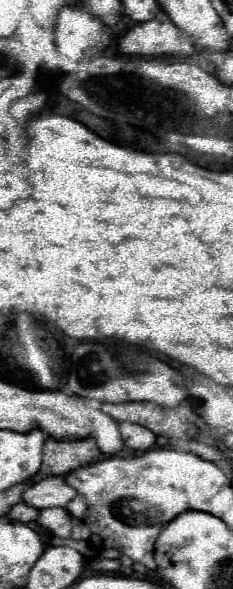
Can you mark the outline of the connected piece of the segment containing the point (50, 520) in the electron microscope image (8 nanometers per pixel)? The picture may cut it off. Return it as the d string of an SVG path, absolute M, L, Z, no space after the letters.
M65 508L39 510L35 522L41 528L47 528L49 532L53 532L53 536L57 536L57 538L69 538L71 536L71 520L69 520L69 514Z

